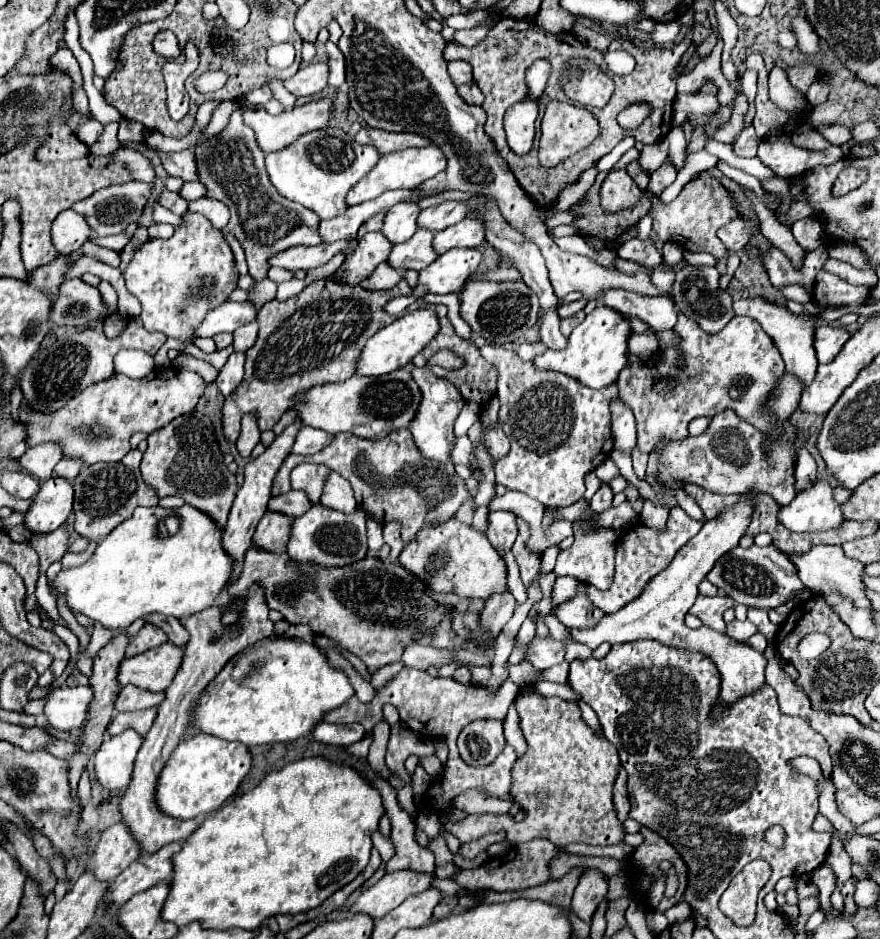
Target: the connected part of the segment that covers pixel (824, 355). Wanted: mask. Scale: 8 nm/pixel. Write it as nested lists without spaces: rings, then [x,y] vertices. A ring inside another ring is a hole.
[[[831,325],[817,327],[813,347],[817,351],[819,363],[831,363],[837,357],[837,353],[843,349],[849,337],[851,333],[843,327],[831,327]]]

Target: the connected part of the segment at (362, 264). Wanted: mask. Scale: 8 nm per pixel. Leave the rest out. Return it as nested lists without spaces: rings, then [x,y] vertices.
[[[375,231],[375,233],[367,233],[359,245],[357,251],[345,259],[343,269],[345,269],[345,279],[343,283],[347,285],[357,285],[359,281],[363,281],[365,277],[371,275],[371,271],[387,261],[387,255],[391,253],[393,243],[383,235],[383,231]]]

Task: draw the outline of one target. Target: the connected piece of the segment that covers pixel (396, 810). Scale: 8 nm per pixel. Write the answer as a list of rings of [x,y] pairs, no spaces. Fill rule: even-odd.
[[[367,771],[371,783],[381,791],[383,805],[387,811],[387,817],[391,819],[391,841],[395,847],[395,855],[387,861],[387,871],[397,869],[413,869],[413,871],[425,871],[433,873],[435,869],[435,857],[429,849],[421,847],[415,839],[415,825],[411,823],[409,815],[399,807],[395,789],[389,785],[387,779]]]

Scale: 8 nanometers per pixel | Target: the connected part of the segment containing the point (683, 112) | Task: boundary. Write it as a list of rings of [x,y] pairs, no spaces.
[[[711,79],[703,81],[703,85],[695,93],[679,93],[673,101],[673,125],[683,125],[687,119],[719,113],[721,103],[717,99],[717,93],[719,89]]]

